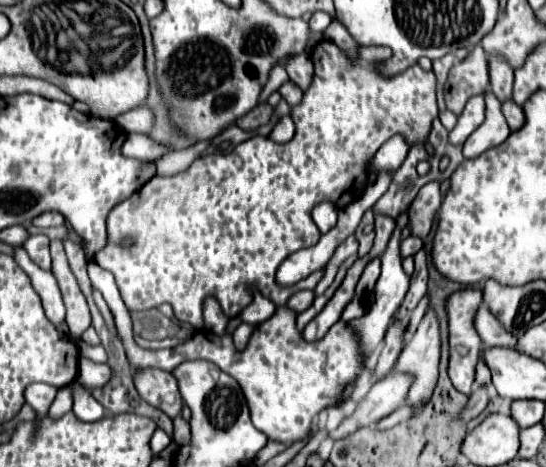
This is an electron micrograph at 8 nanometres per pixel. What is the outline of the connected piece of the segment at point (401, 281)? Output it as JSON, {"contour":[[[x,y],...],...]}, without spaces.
{"contour":[[[395,229],[393,237],[389,241],[387,251],[381,255],[383,271],[381,271],[381,277],[379,277],[373,293],[371,293],[371,309],[369,309],[369,313],[363,315],[363,317],[359,317],[359,319],[349,321],[349,327],[355,329],[357,337],[361,337],[361,349],[365,349],[365,353],[367,353],[365,355],[365,363],[369,361],[369,357],[373,355],[373,351],[379,347],[379,343],[383,341],[385,331],[387,331],[387,327],[391,323],[391,317],[399,309],[399,305],[401,305],[401,301],[403,301],[403,297],[405,297],[405,293],[409,289],[409,275],[405,275],[405,271],[401,267],[401,257],[399,257],[399,243],[401,243],[399,235],[401,235],[401,229]]]}

